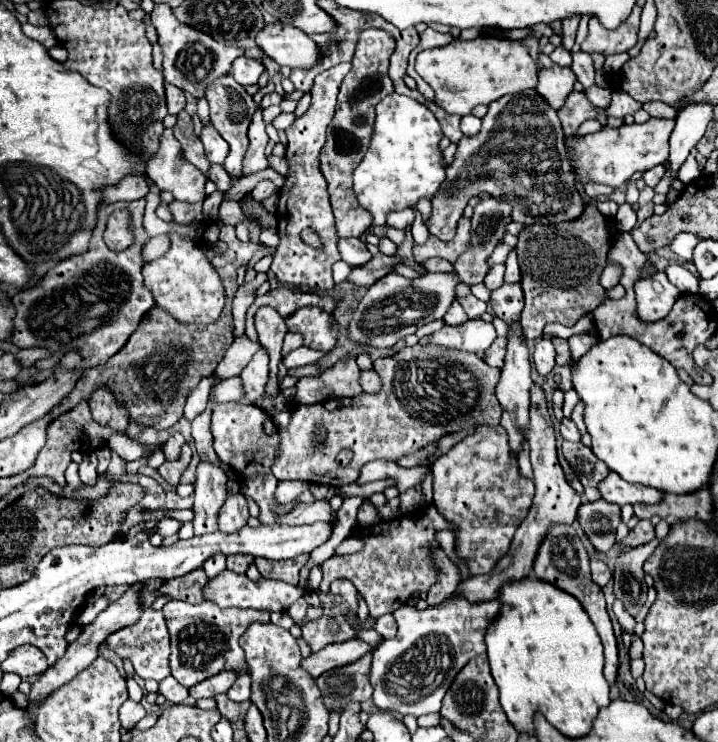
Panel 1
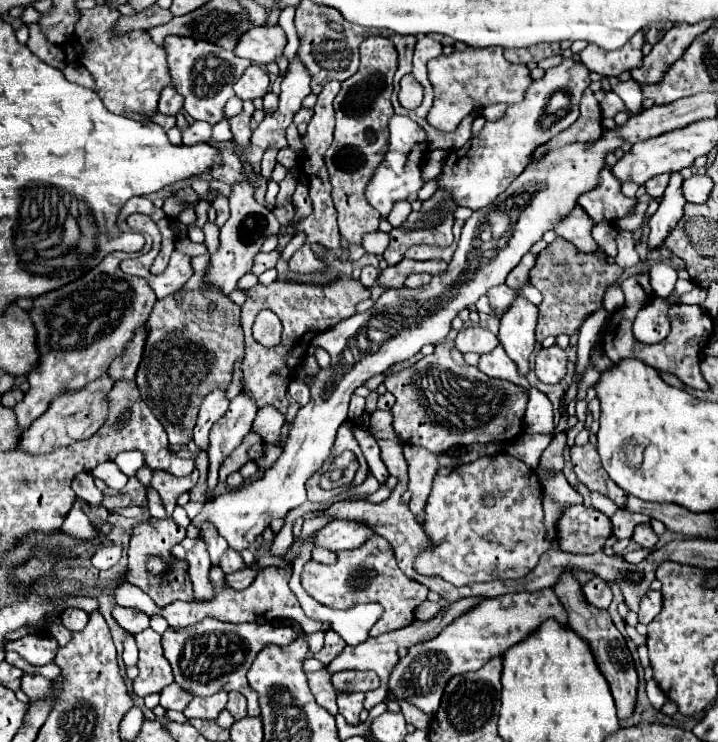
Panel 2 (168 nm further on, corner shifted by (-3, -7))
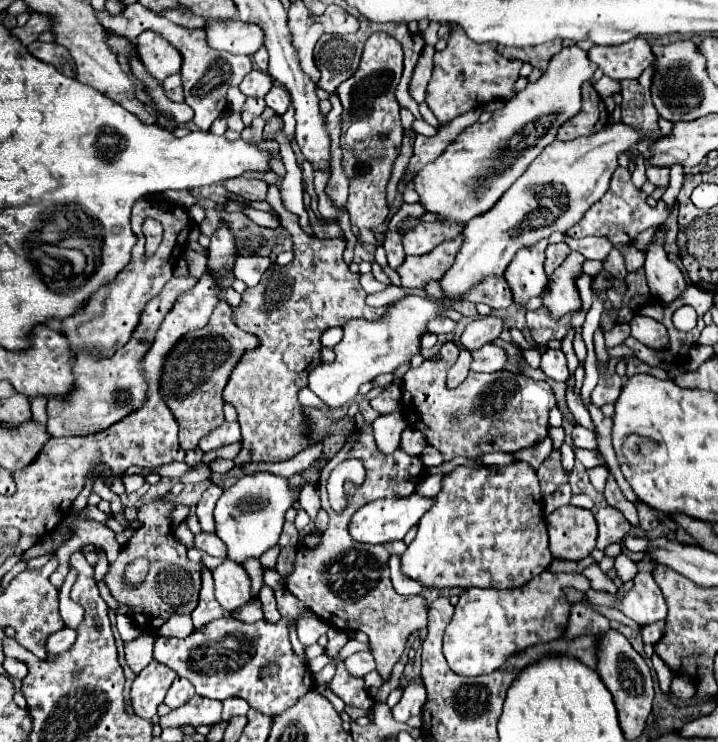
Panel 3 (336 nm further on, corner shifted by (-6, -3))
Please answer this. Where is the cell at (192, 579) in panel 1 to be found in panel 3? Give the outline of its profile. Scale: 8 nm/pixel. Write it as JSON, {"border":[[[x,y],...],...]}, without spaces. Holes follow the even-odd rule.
{"border":[[[163,499],[141,505],[137,519],[143,525],[135,531],[135,535],[125,545],[125,549],[121,549],[119,557],[113,563],[109,563],[107,577],[105,577],[105,585],[111,591],[111,595],[119,603],[129,607],[127,617],[143,633],[155,633],[171,615],[189,615],[199,603],[203,565],[191,561],[187,557],[187,547],[175,539],[171,531],[171,521],[169,521],[169,515],[173,509],[175,505]],[[137,557],[147,557],[151,561],[147,581],[137,589],[125,589],[121,583],[121,575],[125,571],[125,565]]]}

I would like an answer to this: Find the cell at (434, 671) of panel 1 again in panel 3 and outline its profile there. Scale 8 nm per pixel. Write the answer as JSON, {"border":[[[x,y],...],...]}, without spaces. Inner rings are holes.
{"border":[[[543,571],[519,589],[465,589],[443,637],[443,655],[450,669],[467,677],[487,675],[497,671],[515,651],[559,639],[571,609],[563,585],[581,585],[581,589],[587,591],[589,579],[581,573],[567,575]]]}

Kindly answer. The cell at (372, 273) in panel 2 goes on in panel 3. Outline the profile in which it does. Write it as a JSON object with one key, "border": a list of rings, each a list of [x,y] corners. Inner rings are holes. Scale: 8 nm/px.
{"border":[[[367,273],[367,275],[361,275],[361,287],[365,289],[365,293],[379,293],[383,291],[387,285],[385,283],[379,283],[373,273]]]}

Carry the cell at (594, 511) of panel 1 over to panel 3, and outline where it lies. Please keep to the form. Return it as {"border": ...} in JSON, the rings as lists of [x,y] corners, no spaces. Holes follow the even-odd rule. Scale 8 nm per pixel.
{"border":[[[559,507],[547,517],[549,549],[555,559],[579,561],[589,557],[595,549],[597,525],[595,517],[587,509],[579,507]]]}

